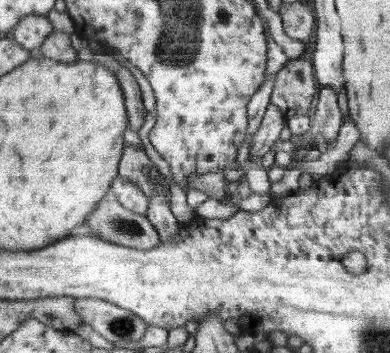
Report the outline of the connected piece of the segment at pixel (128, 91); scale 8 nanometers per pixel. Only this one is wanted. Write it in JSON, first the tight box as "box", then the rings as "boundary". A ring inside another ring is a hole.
{"box":[97,51,148,132],"boundary":[[[102,51],[97,54],[97,61],[104,65],[109,65],[113,71],[116,71],[118,80],[125,92],[129,129],[134,132],[140,132],[140,128],[144,126],[148,110],[144,106],[144,98],[142,98],[142,90],[140,90],[138,80],[134,78],[134,74],[126,66],[121,66],[111,54]]]}

